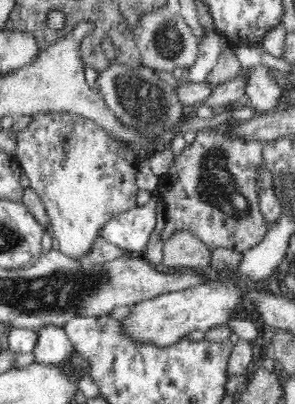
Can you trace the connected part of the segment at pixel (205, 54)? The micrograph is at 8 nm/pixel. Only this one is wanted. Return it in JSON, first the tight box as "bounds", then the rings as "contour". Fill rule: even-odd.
{"bounds":[185,32,231,83],"contour":[[[208,32],[202,39],[198,39],[198,55],[189,74],[185,76],[191,83],[205,81],[211,68],[217,64],[217,58],[223,50],[231,46],[231,40],[217,32]]]}

